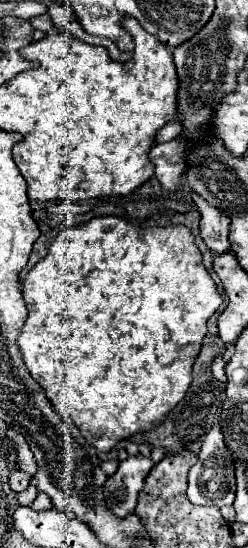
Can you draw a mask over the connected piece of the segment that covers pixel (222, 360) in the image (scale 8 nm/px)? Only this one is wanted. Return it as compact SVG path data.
M224 344L224 352L222 352L222 356L218 356L216 360L214 360L214 364L212 364L212 376L216 376L216 378L226 378L226 374L224 374L224 366L226 366L226 354L228 354L228 348L230 348L230 344Z

